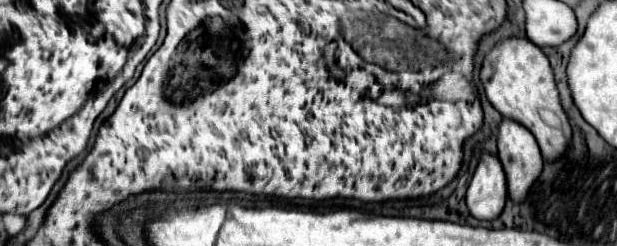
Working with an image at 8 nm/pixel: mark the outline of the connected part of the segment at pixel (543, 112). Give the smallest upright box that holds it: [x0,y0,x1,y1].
[479,36,571,160]

